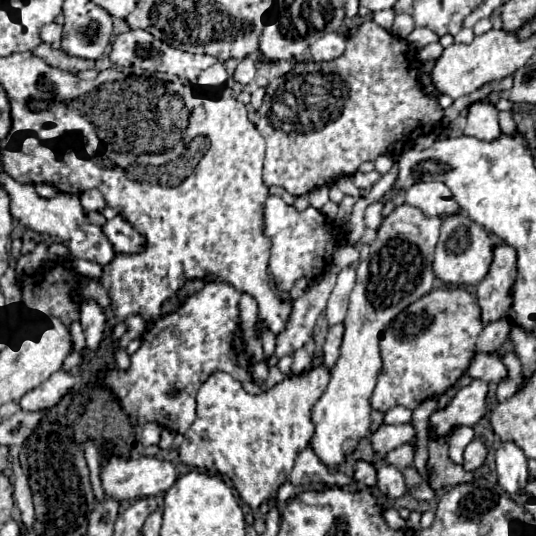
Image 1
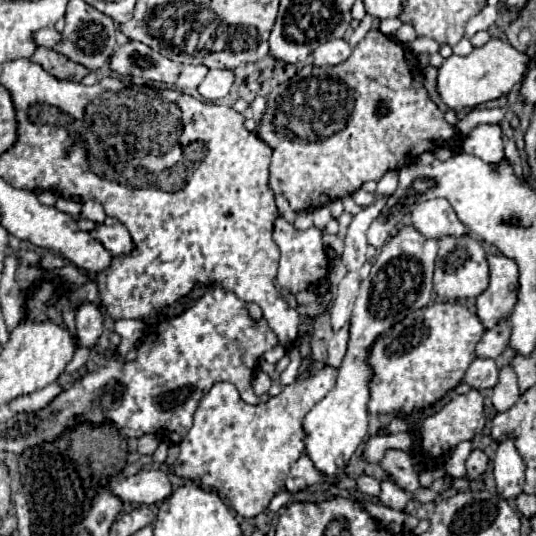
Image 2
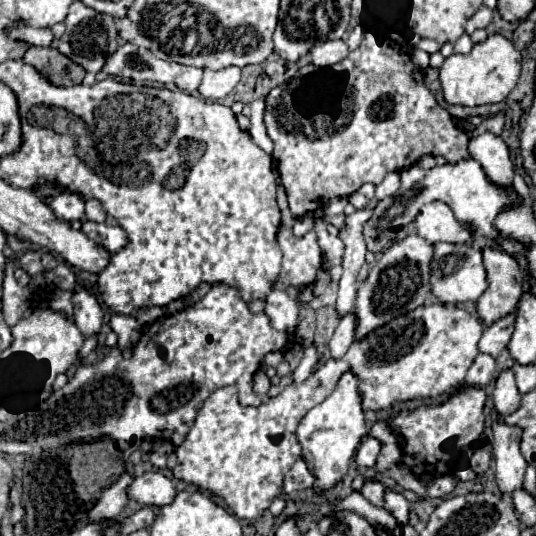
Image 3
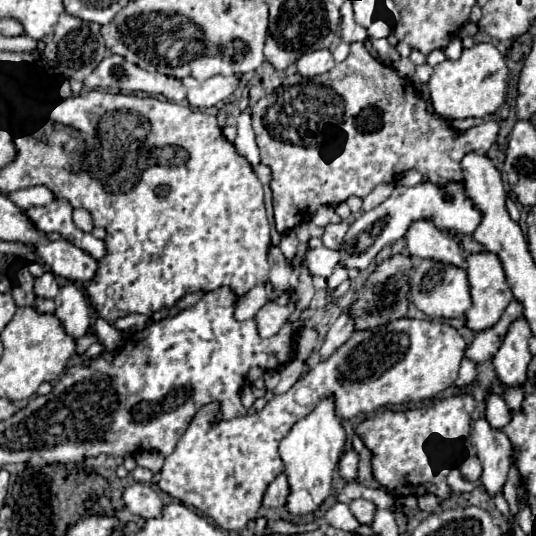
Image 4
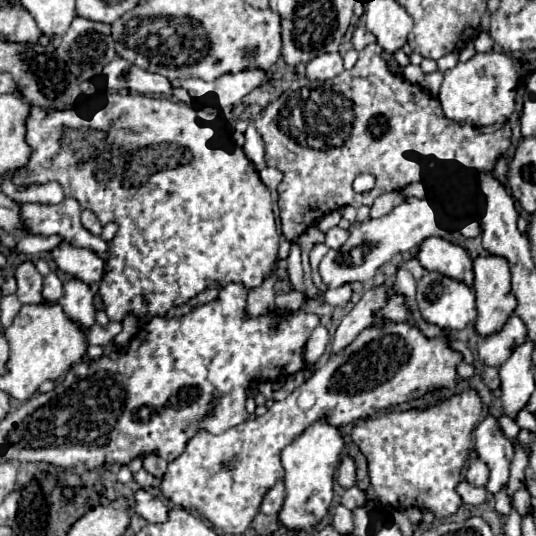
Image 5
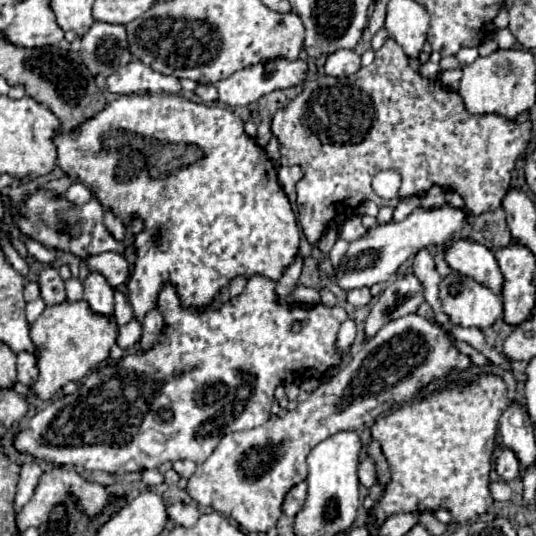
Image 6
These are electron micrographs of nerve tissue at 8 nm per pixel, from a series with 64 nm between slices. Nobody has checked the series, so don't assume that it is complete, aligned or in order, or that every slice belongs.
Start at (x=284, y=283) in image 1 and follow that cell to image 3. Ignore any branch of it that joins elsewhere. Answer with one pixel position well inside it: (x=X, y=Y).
(x=302, y=259)

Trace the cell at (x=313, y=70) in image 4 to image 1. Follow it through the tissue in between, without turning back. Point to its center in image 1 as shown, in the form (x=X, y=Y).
(x=332, y=47)

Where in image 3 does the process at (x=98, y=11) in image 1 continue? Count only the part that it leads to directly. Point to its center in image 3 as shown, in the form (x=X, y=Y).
(x=90, y=39)

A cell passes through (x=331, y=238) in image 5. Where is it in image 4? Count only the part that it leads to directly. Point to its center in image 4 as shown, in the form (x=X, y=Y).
(x=335, y=234)

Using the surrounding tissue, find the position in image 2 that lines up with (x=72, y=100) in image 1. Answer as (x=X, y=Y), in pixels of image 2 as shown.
(x=74, y=107)

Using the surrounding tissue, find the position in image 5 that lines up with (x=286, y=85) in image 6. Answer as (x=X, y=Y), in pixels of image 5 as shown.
(x=266, y=87)

